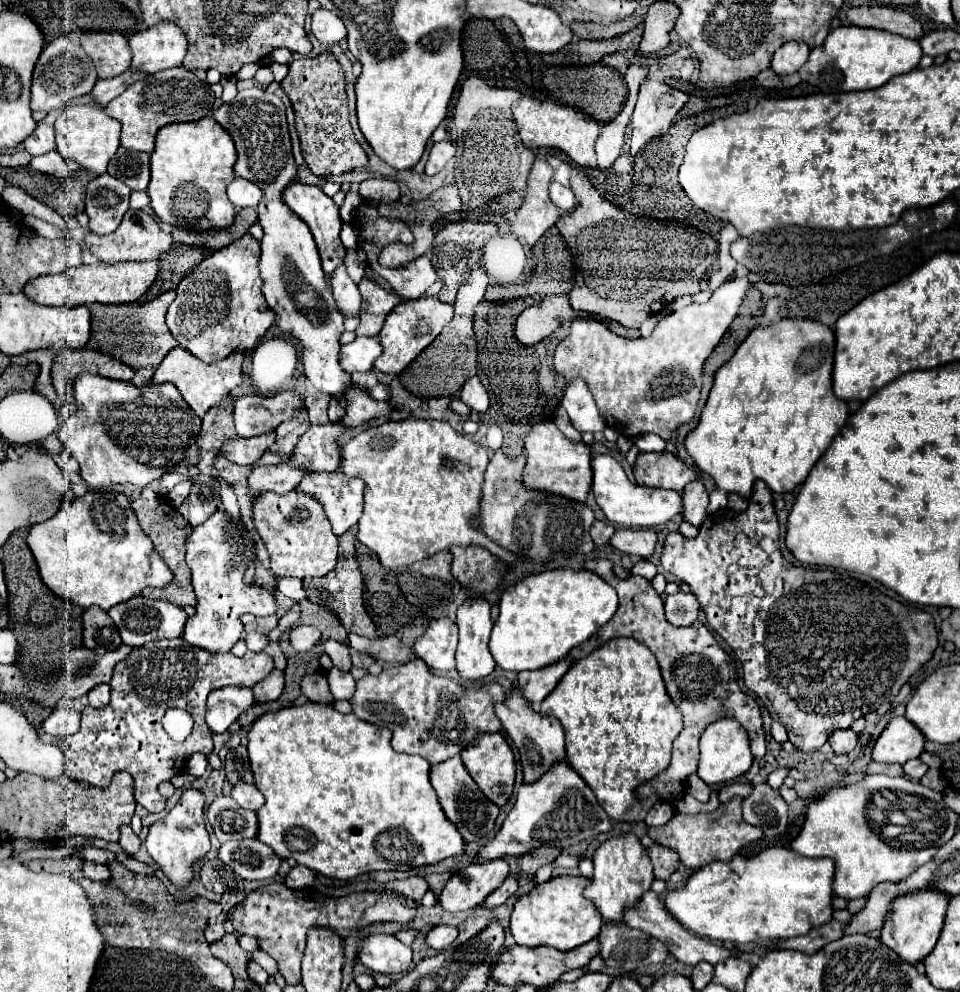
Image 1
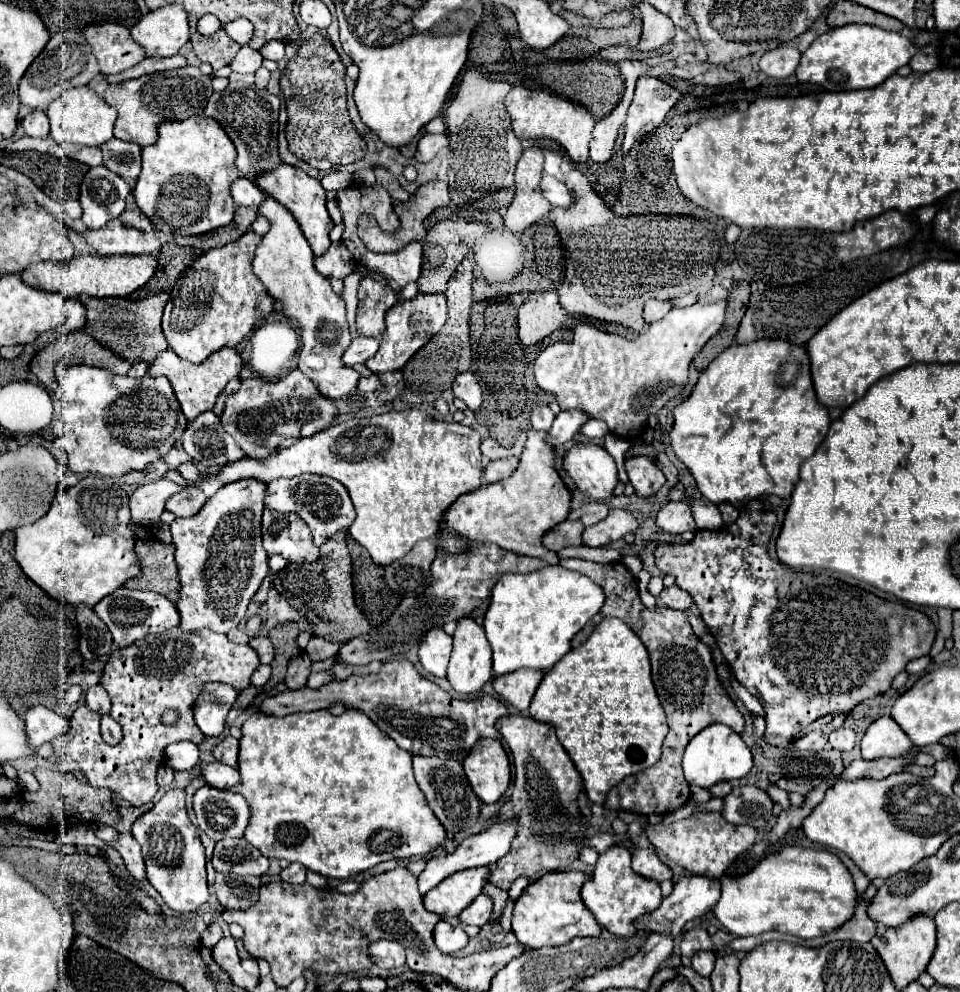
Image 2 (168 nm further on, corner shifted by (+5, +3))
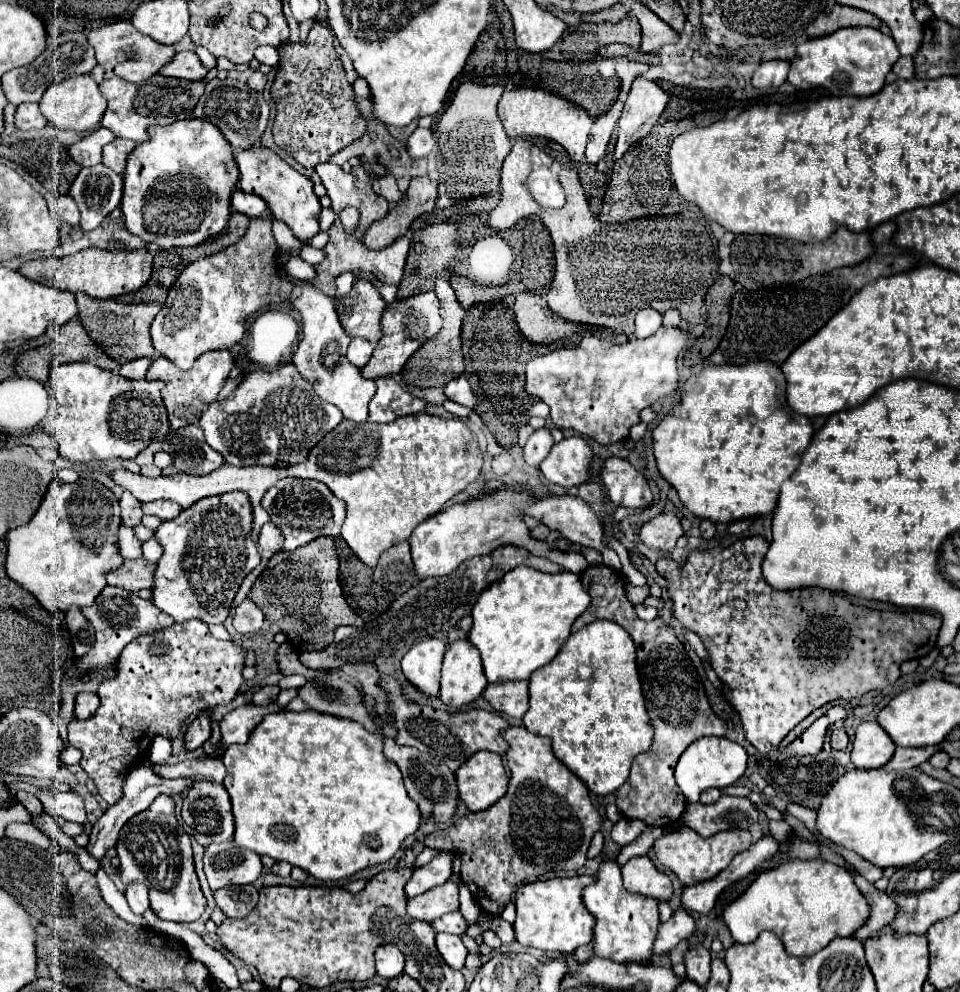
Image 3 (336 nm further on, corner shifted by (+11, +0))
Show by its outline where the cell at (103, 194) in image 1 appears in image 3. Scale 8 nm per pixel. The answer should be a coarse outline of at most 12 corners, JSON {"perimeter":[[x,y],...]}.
{"perimeter":[[105,164],[83,168],[69,188],[81,230],[121,202],[123,178]]}

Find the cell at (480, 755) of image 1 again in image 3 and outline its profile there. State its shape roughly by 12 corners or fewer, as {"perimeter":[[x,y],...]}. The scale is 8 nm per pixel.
{"perimeter":[[477,752],[457,770],[471,812],[507,792],[501,756]]}

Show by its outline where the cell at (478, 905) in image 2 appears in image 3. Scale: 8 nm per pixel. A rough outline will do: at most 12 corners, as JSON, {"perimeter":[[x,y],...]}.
{"perimeter":[[457,910],[433,920],[435,932],[457,936],[467,930]]}

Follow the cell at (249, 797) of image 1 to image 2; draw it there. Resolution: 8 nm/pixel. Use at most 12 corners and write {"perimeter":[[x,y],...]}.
{"perimeter":[[201,763],[205,783],[235,787],[241,781],[237,769],[223,763]]}

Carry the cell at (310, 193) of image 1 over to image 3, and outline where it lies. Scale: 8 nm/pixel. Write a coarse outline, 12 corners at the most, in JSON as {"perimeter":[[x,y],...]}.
{"perimeter":[[263,146],[235,152],[239,190],[301,242],[319,232],[313,182]]}

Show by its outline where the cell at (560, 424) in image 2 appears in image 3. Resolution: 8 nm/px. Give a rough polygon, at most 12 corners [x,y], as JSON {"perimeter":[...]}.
{"perimeter":[[539,428],[525,442],[523,460],[539,466],[553,446],[549,428]]}

